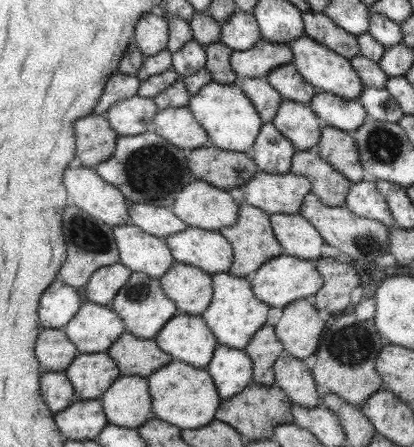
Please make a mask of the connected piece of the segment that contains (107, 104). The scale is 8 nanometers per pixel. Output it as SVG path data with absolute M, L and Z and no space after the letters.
M113 73L104 85L101 97L92 111L93 115L104 116L113 103L137 95L139 86L140 81L135 75Z

